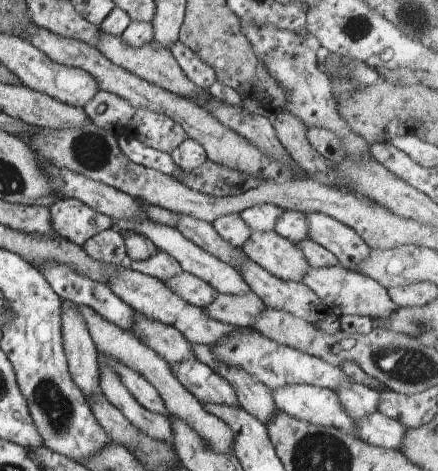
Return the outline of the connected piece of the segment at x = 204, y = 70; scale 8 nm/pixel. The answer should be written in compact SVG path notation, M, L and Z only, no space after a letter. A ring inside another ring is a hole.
M179 40L170 47L170 52L195 87L207 91L217 81L215 72Z

